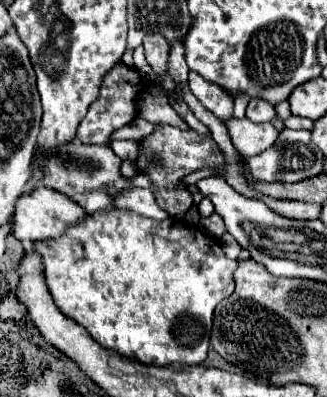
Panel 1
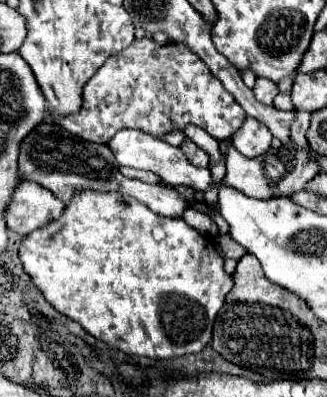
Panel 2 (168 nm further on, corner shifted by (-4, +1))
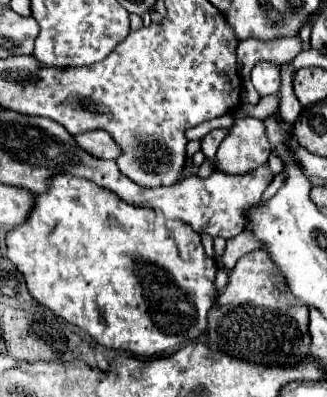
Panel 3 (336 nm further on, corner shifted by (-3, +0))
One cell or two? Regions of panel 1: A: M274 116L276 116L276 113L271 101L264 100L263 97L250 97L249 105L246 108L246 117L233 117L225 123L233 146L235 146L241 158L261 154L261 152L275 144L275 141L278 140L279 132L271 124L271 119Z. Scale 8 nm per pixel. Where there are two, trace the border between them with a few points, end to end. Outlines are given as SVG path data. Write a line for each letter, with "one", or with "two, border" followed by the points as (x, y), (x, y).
A: two, border (246, 117), (255, 122), (270, 121)

